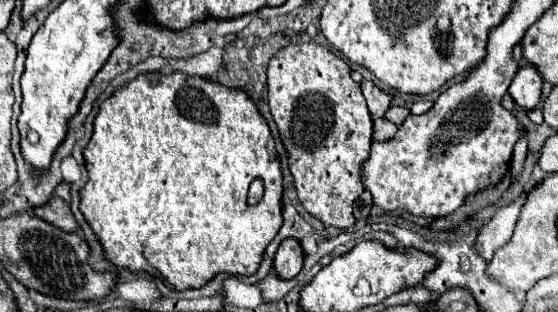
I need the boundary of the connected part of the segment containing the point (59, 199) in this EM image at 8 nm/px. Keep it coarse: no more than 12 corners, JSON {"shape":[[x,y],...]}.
{"shape":[[60,182],[52,200],[32,208],[66,232],[78,230],[70,212],[70,184]]}

